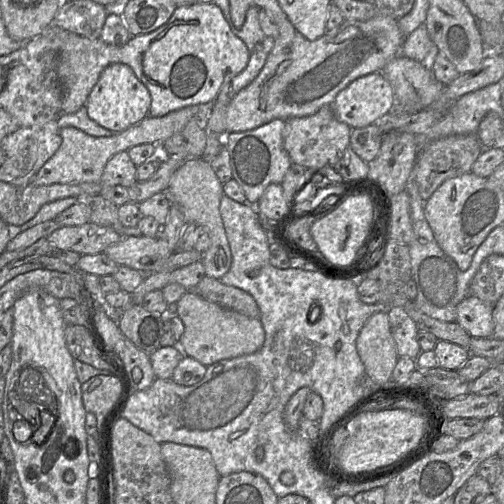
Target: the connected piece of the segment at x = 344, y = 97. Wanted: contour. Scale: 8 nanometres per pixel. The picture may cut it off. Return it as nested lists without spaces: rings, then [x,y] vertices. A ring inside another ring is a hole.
[[[382,72],[360,77],[341,90],[332,108],[351,129],[372,125],[395,108],[393,87]]]

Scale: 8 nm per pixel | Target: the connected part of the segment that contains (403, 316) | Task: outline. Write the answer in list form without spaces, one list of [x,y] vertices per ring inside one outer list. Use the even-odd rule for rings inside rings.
[[[402,307],[387,309],[387,314],[398,356],[407,356],[416,360],[421,349],[417,341],[418,328],[415,322]]]

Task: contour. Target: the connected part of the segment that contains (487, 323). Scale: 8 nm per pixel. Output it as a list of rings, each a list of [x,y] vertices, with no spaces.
[[[468,295],[457,306],[456,322],[471,337],[488,338],[493,335],[493,305]]]

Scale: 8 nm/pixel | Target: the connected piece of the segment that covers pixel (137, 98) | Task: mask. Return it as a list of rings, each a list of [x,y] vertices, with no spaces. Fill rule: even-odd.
[[[113,63],[101,72],[84,106],[90,119],[117,133],[137,124],[149,115],[150,103],[150,93],[134,71],[126,64]]]

